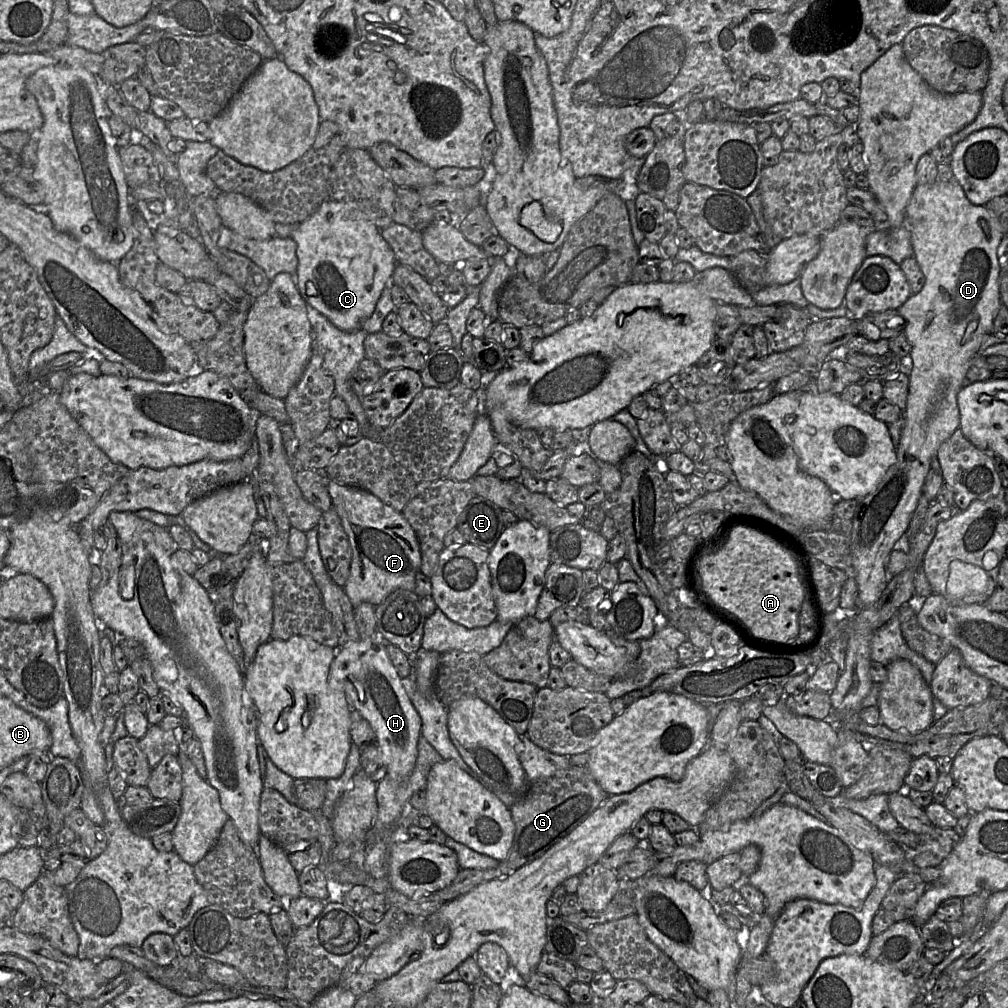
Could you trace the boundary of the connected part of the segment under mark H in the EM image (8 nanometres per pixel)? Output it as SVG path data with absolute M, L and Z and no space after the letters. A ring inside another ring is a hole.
M376 631L368 638L347 641L331 663L330 683L333 689L344 692L350 682L359 692L359 700L350 700L349 707L358 711L375 732L387 775L401 779L408 776L415 766L421 718L391 663L386 651L387 644L390 643Z

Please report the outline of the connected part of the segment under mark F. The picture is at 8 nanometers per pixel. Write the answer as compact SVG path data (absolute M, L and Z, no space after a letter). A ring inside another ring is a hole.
M328 480L328 492L332 508L339 515L349 540L351 551L350 574L343 589L355 608L363 602L379 605L397 589L413 591L421 566L421 550L416 533L402 512L384 504L379 498L362 489L353 488Z

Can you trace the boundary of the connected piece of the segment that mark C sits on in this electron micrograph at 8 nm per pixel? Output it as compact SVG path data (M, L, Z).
M329 199L308 219L298 224L291 235L297 243L296 286L301 296L343 331L361 329L361 323L373 314L383 289L390 284L394 268L398 264L394 251L380 231L357 208Z

